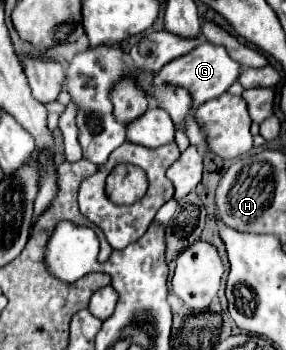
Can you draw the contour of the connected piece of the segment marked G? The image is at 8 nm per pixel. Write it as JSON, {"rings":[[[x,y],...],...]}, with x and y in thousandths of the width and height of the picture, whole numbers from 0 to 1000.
{"rings":[[[731,117],[703,123],[696,134],[682,134],[668,151],[619,163],[605,174],[591,174],[542,220],[542,237],[605,237],[605,243],[633,243],[647,254],[661,254],[661,266],[675,271],[675,294],[696,306],[731,283],[773,277],[773,266],[787,266],[836,220],[843,209],[843,186],[829,186],[829,174],[815,174],[801,163],[801,151],[787,146],[787,134],[773,129],[745,129]]]}

